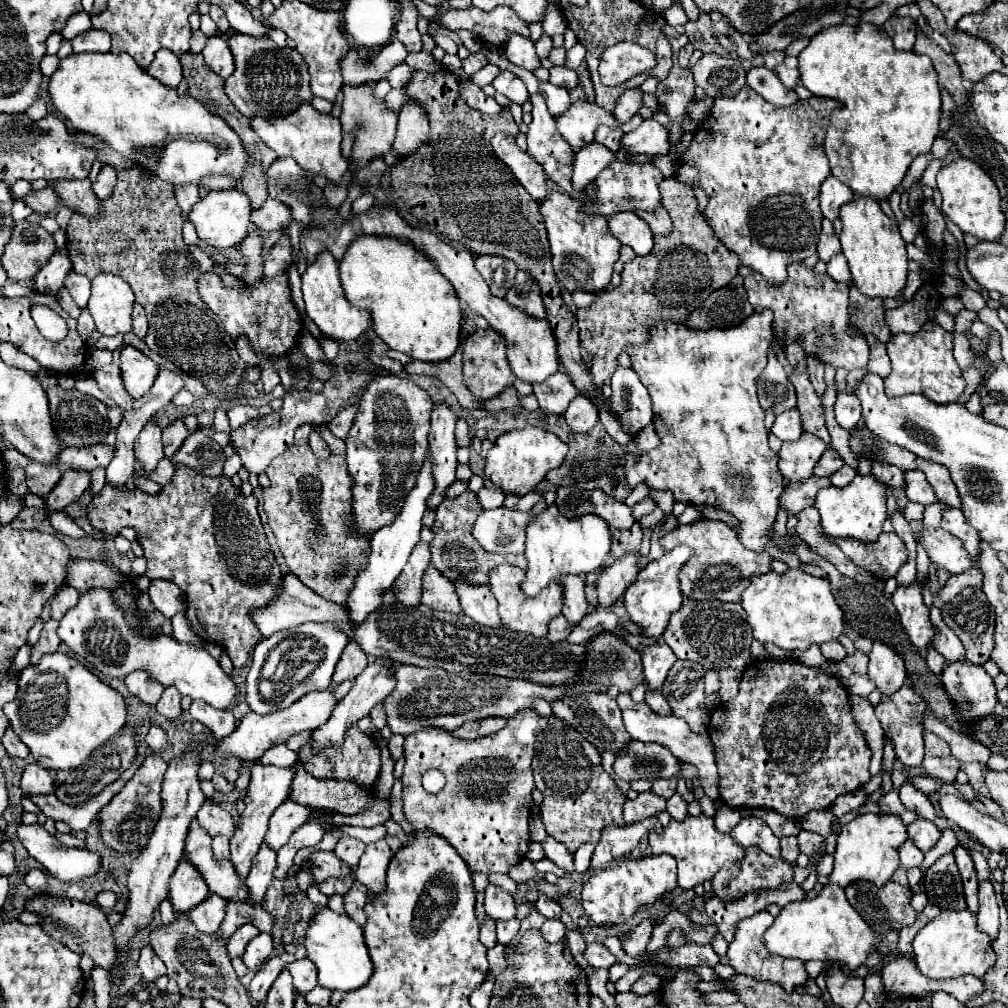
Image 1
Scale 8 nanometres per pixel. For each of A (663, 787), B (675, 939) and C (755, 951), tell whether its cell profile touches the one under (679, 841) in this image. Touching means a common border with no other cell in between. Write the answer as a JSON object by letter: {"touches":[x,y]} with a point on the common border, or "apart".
{"A":"apart","B":"apart","C":"apart"}

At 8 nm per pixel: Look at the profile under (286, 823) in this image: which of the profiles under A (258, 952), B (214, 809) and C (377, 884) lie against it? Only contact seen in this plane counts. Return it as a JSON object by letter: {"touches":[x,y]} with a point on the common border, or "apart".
{"A":"apart","B":"apart","C":"apart"}

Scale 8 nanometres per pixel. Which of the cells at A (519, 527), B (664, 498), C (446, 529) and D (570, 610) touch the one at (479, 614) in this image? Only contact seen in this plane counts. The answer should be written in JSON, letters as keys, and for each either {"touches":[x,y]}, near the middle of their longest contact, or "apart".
{"A":"apart","B":"apart","C":{"touches":[471,583]},"D":"apart"}

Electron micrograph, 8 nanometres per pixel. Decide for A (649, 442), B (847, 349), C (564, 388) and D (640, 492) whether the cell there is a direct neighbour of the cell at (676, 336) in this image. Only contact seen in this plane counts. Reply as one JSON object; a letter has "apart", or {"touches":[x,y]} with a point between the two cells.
{"A":{"touches":[658,435]},"B":{"touches":[772,320]},"C":"apart","D":{"touches":[644,483]}}

